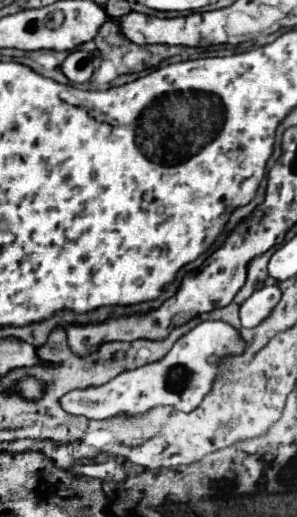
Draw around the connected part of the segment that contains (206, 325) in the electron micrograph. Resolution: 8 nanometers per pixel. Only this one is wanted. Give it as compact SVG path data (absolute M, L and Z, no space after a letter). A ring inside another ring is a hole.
M203 321L187 335L183 335L161 361L149 363L143 368L125 371L119 374L116 380L109 381L107 385L79 391L81 395L67 393L59 399L59 403L67 413L85 415L88 419L95 420L111 419L117 415L137 417L155 407L175 407L177 411L191 413L211 393L213 383L219 379L221 361L227 357L243 355L245 349L247 343L243 341L237 329L233 329L223 321Z

